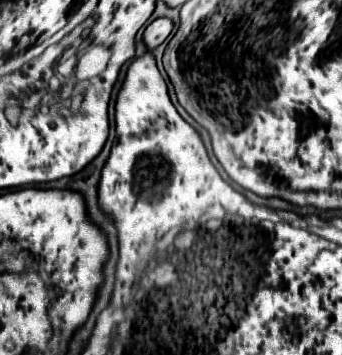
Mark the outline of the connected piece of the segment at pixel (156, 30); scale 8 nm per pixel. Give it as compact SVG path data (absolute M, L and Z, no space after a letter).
M157 18L153 20L145 32L143 32L143 40L147 44L147 48L157 48L173 30L173 22L169 18Z

